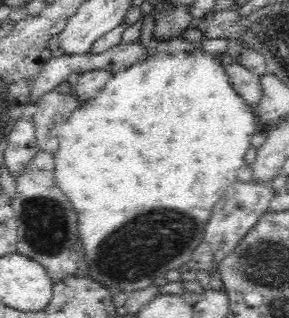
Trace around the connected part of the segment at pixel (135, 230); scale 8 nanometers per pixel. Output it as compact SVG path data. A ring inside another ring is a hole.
M203 51L196 53L177 53L170 55L159 53L148 55L143 62L133 64L125 70L111 76L98 95L81 103L67 120L64 120L58 131L58 147L54 152L55 185L67 197L79 228L79 237L83 243L84 257L88 262L88 276L95 282L115 292L135 292L153 285L155 278L165 277L167 272L178 270L191 260L195 250L203 243L207 224L213 208L223 198L231 184L238 182L238 172L243 167L245 153L251 146L251 137L261 130L254 115L254 108L248 105L233 90L227 76L225 62L214 58L213 54Z

